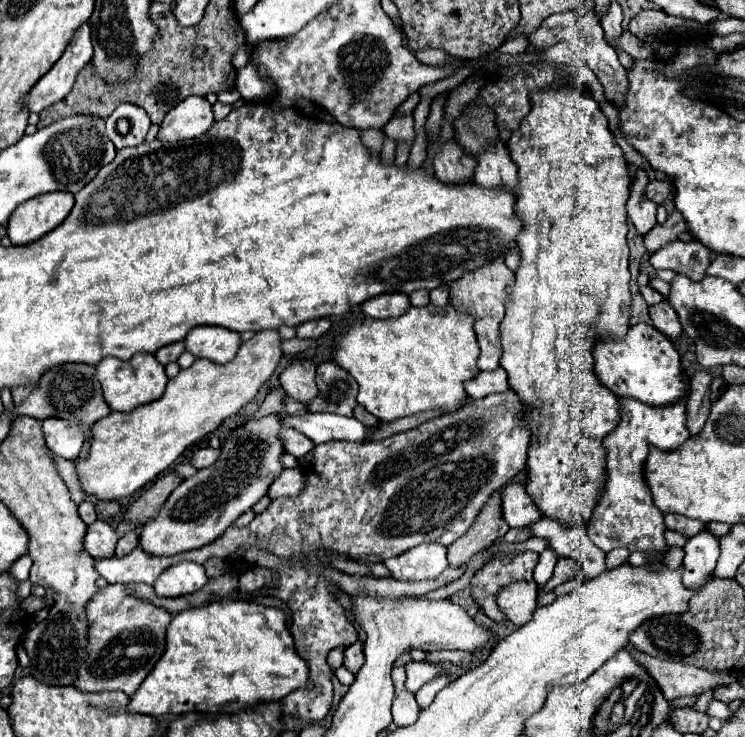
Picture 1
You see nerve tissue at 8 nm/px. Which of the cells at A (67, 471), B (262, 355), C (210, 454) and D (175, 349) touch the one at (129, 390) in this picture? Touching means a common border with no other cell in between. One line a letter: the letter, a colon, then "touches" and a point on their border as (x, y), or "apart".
A: apart
B: touches (144, 403)
C: apart
D: touches (159, 360)

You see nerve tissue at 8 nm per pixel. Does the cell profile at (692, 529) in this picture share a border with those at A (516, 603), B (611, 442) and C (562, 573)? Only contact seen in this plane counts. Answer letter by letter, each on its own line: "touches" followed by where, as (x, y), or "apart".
A: apart
B: touches (663, 522)
C: apart

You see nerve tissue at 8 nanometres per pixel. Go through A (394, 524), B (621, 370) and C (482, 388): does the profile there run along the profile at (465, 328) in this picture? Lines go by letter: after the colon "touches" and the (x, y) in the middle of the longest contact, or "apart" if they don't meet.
A: touches (456, 409)
B: apart
C: touches (465, 382)

